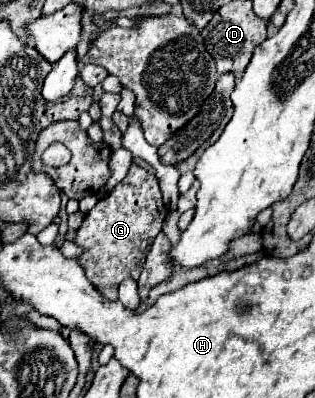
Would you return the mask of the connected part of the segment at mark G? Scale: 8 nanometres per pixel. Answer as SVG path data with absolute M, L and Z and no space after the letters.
M131 164L127 176L113 188L113 192L99 200L97 206L85 214L85 220L75 236L75 244L83 248L83 254L77 258L77 262L85 270L87 280L103 298L111 302L117 300L117 286L121 280L139 278L147 250L159 234L167 212L169 210L161 200L157 178L145 168Z

